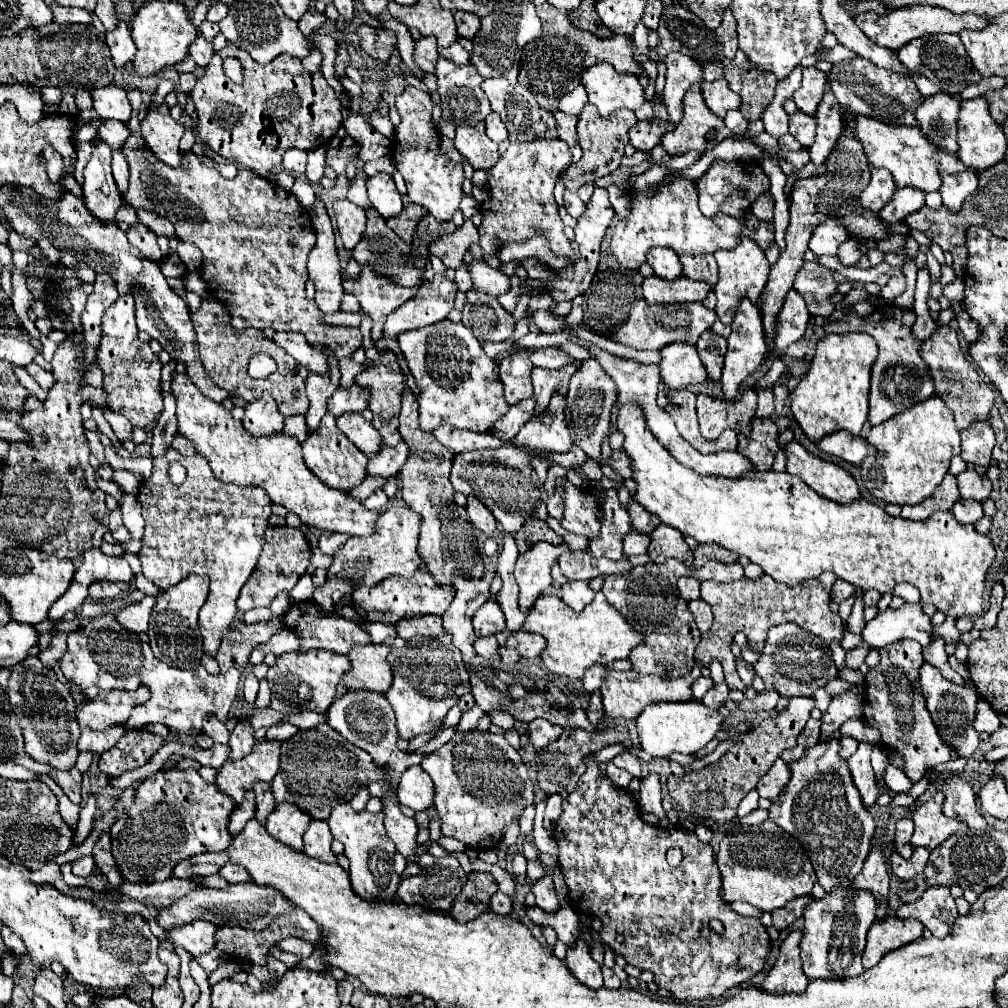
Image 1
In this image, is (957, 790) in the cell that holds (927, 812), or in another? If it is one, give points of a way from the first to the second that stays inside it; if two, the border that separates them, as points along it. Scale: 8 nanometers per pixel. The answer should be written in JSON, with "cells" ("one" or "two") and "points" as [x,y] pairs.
{"cells":"two","points":[[944,793],[944,815],[947,815],[949,818],[957,819],[961,822],[966,823],[969,826],[969,828]]}

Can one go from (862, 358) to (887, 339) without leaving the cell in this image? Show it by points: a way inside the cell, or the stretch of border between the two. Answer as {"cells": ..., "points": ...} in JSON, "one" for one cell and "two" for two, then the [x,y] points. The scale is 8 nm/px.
{"cells":"two","points":[[824,333],[864,332],[876,340],[877,359],[872,365],[867,422]]}

